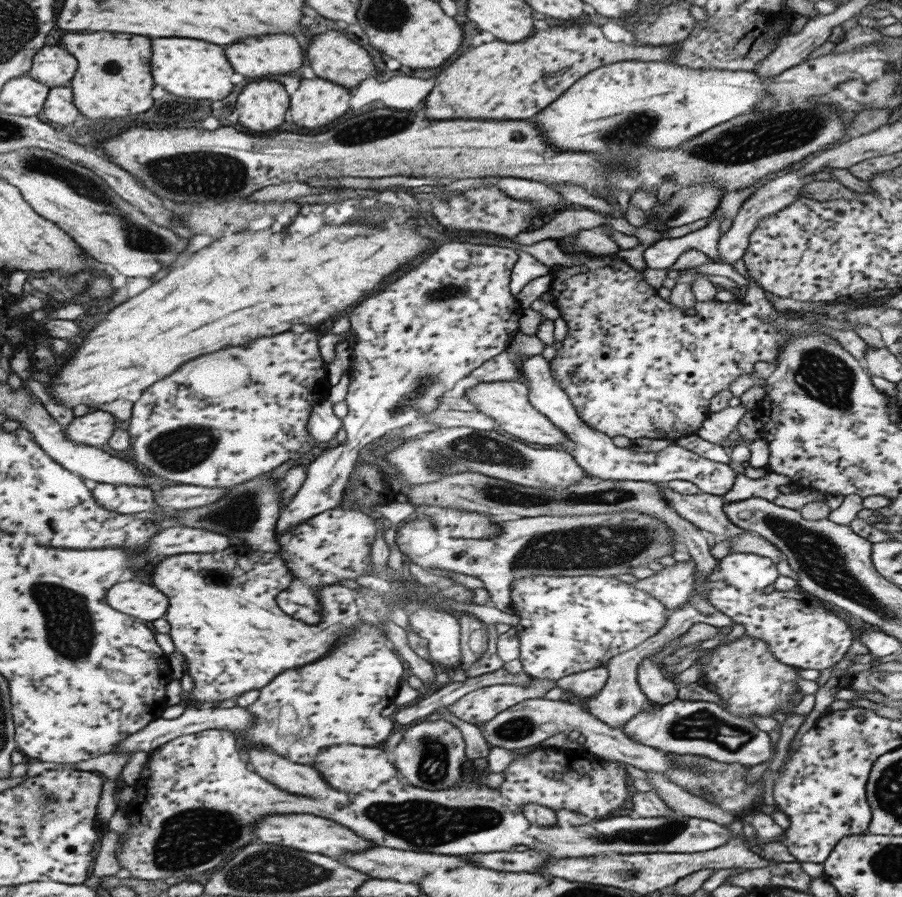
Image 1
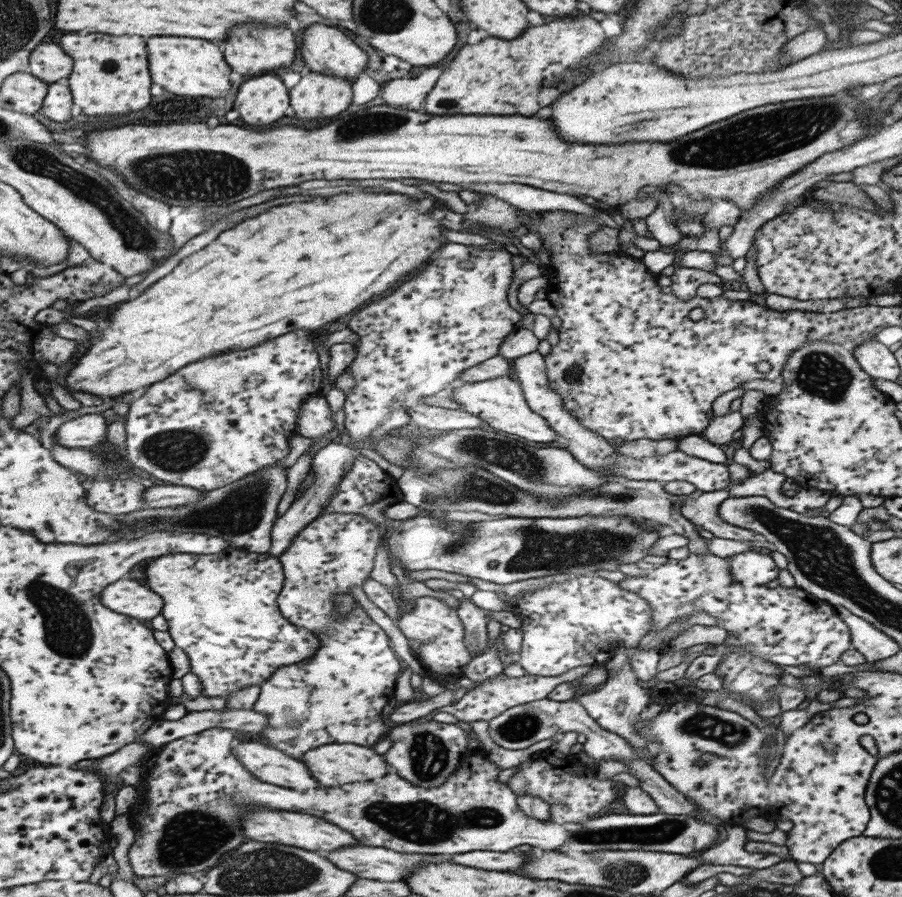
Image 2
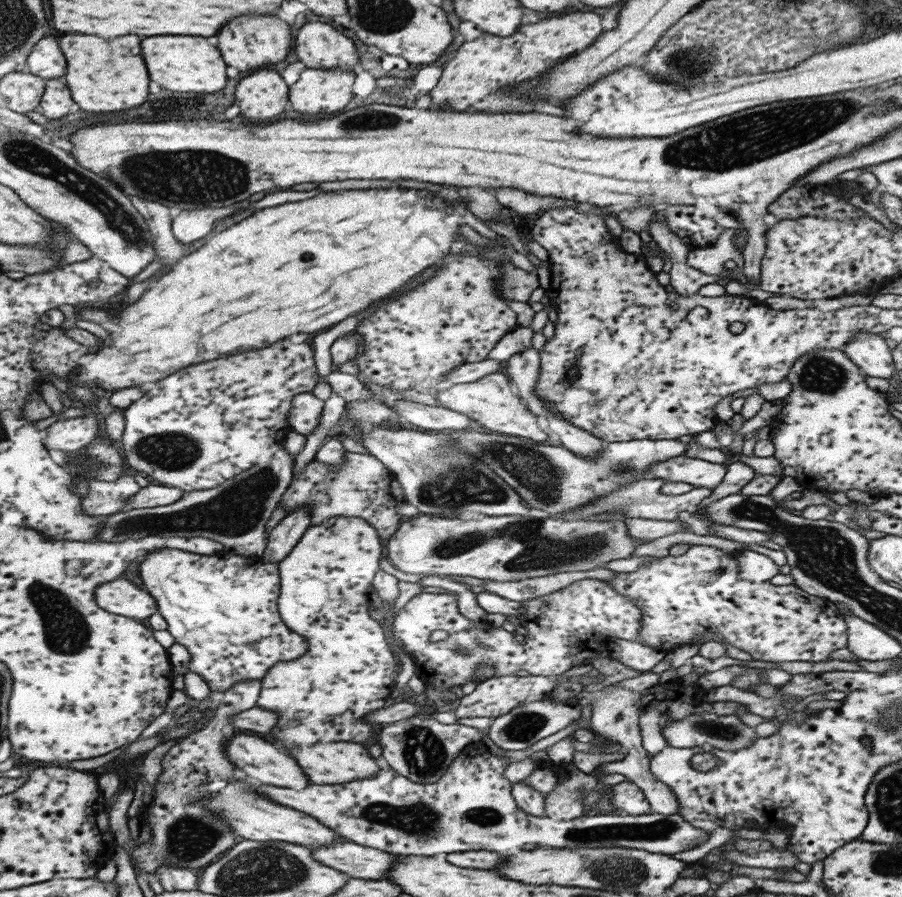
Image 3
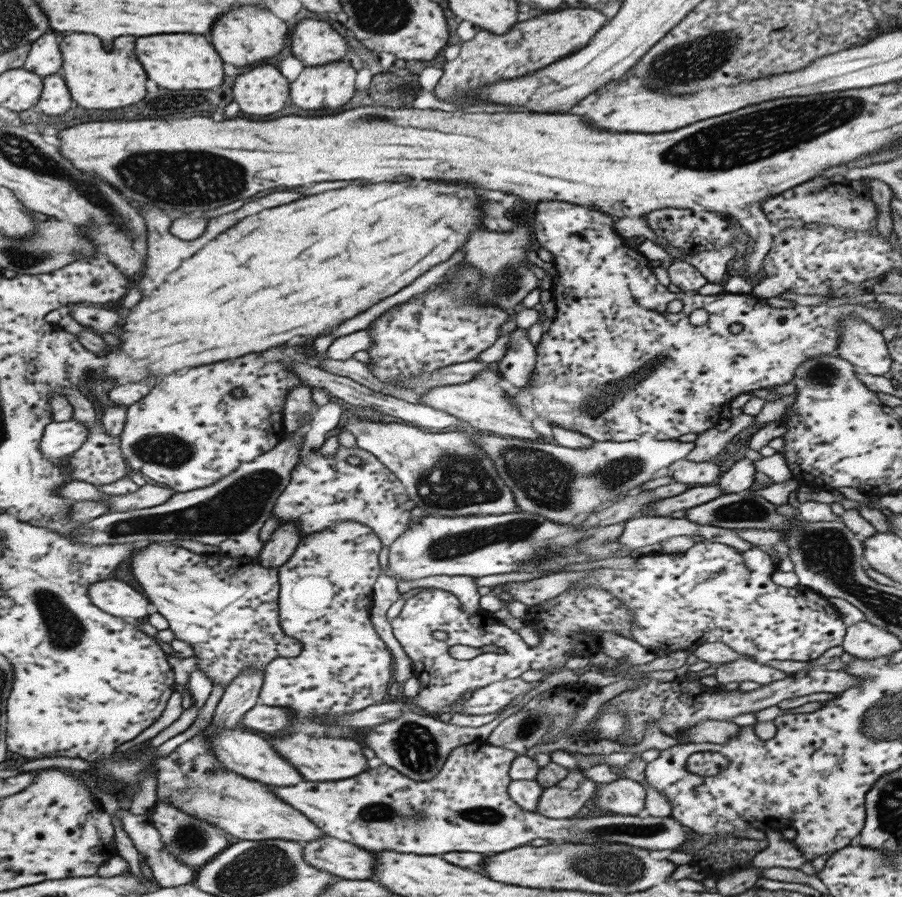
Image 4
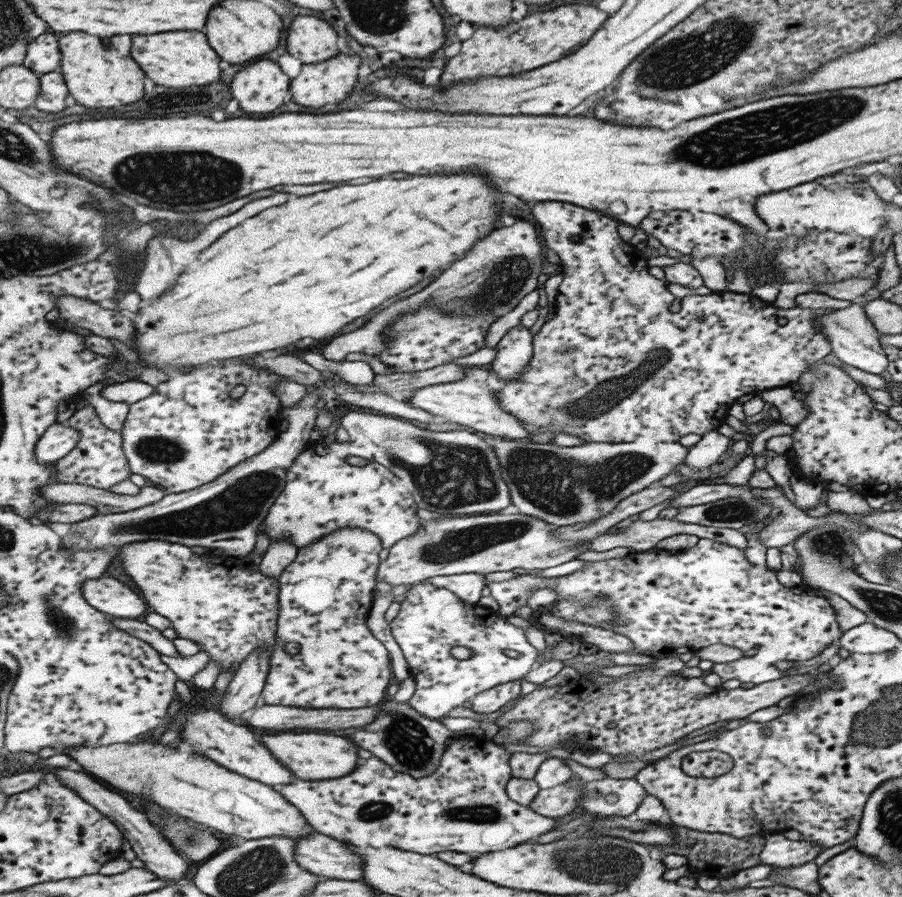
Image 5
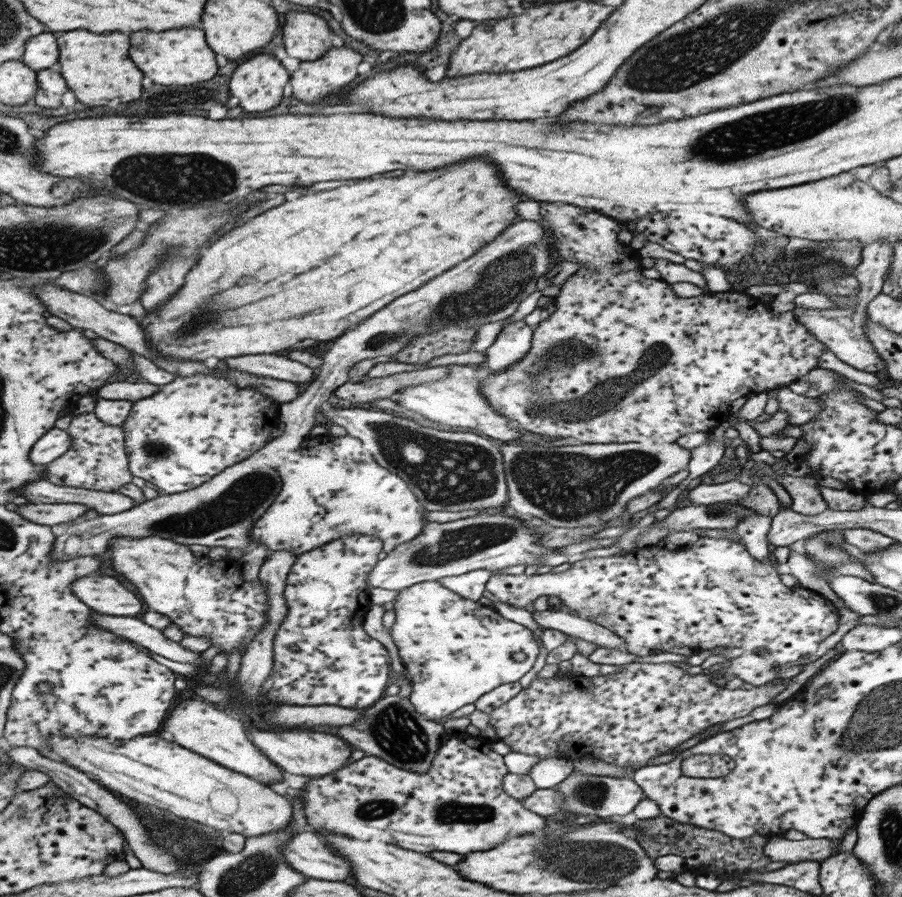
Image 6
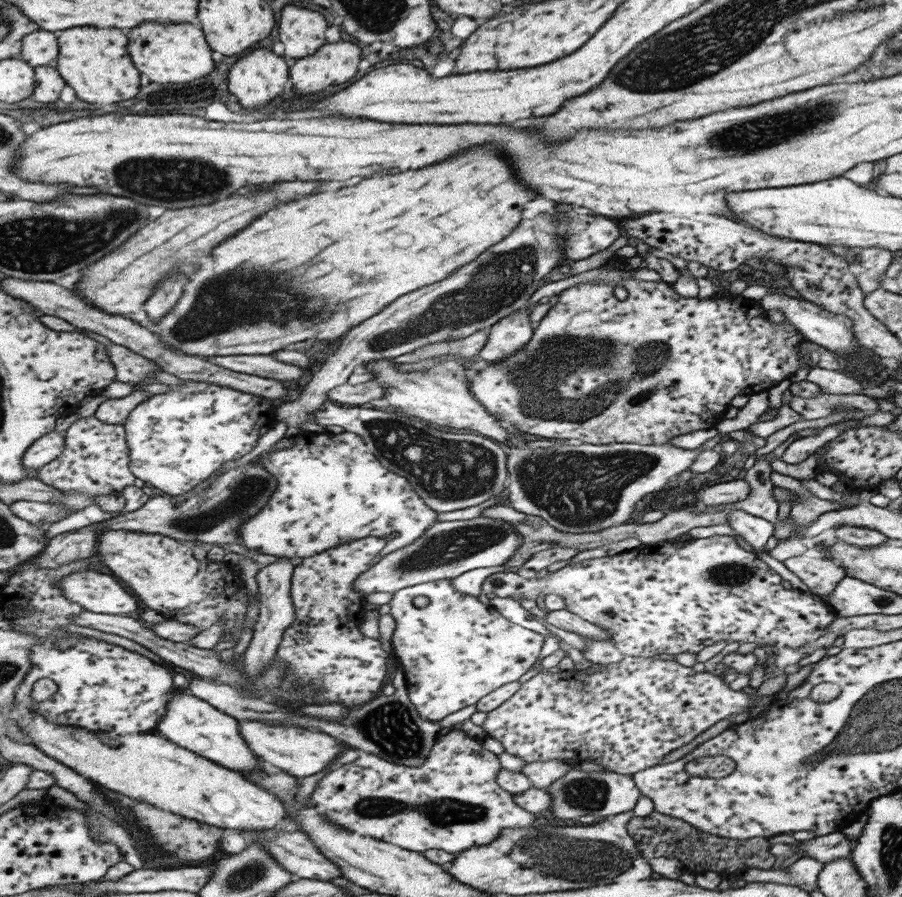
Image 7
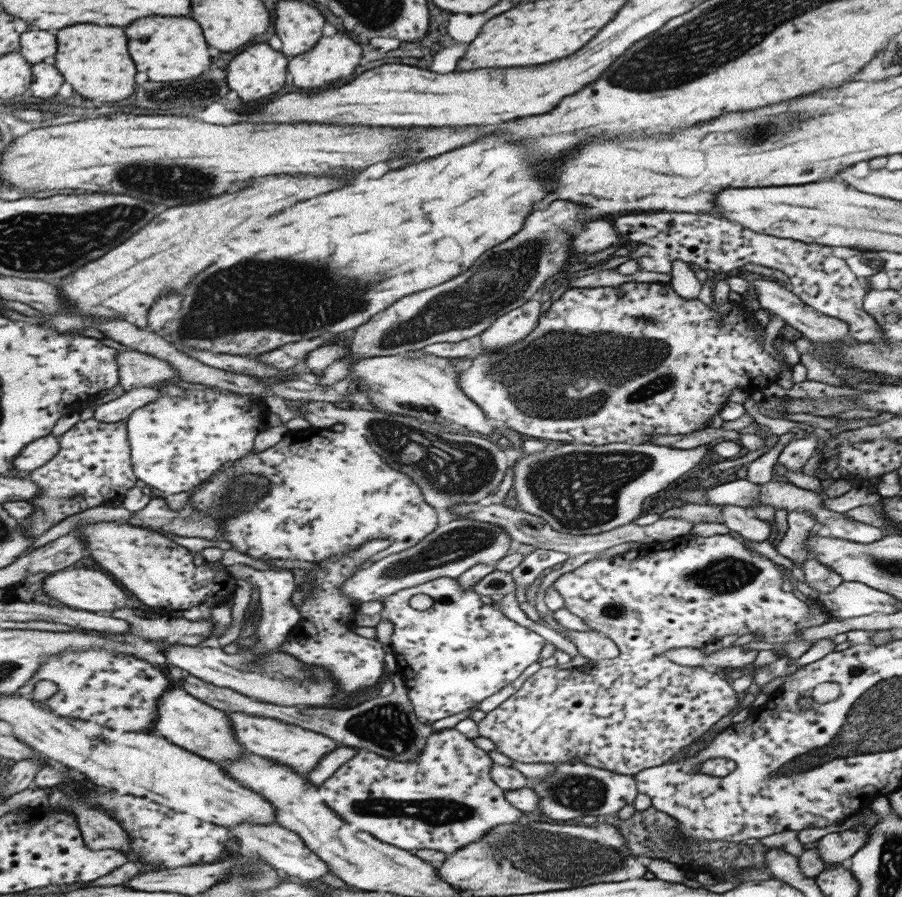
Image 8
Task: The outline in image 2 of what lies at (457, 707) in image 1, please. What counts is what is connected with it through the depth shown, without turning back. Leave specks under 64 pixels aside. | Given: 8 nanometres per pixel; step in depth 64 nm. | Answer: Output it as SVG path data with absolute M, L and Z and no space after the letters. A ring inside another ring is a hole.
M594 665L577 666L577 668L572 668L555 677L531 677L530 675L524 674L520 678L508 678L501 674L501 676L495 676L495 678L492 678L492 680L488 681L486 684L470 689L467 693L464 693L464 696L460 700L457 700L451 705L443 706L439 709L439 712L451 714L451 716L455 717L457 720L462 720L463 722L475 722L475 720L488 721L513 706L546 698L547 694L557 685L561 683L573 683L581 678L581 676L587 674L593 667Z

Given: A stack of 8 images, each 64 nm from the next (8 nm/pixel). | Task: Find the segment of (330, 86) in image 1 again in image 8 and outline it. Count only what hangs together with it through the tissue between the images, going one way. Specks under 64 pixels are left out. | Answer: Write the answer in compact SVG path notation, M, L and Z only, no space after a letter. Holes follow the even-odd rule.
M335 32L331 36L323 36L315 42L313 49L297 54L288 59L286 64L287 71L291 74L291 80L294 86L303 86L303 90L315 90L315 87L337 86L349 80L353 70L361 57L361 47L351 40L346 33Z

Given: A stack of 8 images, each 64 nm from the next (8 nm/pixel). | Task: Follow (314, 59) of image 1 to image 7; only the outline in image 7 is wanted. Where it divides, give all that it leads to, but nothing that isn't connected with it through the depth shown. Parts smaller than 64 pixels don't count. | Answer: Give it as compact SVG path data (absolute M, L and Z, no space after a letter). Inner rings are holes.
M289 4L279 14L278 40L283 45L283 58L311 56L325 44L327 23L317 11Z

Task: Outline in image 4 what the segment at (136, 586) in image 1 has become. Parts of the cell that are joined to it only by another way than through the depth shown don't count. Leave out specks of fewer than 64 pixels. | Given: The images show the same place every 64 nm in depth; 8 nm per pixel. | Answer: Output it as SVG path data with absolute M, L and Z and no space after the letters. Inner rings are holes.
M111 578L95 582L87 588L91 604L114 617L135 621L154 611L149 599L135 588Z

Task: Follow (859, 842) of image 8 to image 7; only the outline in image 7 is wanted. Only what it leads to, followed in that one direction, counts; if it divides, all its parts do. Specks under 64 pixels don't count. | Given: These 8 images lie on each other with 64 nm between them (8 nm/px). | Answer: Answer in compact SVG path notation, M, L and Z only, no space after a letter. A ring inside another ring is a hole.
M831 832L825 836L817 836L800 842L796 846L772 843L769 847L769 854L772 854L778 861L796 860L801 856L807 856L817 862L827 863L837 858L850 857L855 841L857 838L853 841L841 832Z

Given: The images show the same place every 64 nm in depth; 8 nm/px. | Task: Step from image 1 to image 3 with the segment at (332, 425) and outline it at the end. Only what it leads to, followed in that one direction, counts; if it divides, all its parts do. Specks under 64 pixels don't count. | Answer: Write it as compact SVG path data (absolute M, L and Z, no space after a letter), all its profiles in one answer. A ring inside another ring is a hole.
M310 392L295 394L295 398L291 400L291 408L287 412L289 430L304 437L307 434L311 434L319 424L319 416L321 416L323 404L323 401Z

